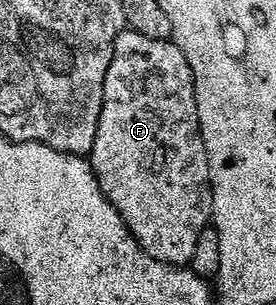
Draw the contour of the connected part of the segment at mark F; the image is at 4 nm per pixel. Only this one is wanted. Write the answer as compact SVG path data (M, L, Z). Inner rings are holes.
M129 28L118 36L118 40L114 44L114 60L110 64L110 72L106 72L102 116L98 120L98 136L94 140L90 161L102 192L108 197L110 204L114 204L114 208L118 208L122 220L128 225L141 248L150 256L154 256L154 260L167 266L191 267L194 252L198 249L198 240L202 240L202 232L206 232L212 226L212 169L198 120L196 78L192 74L186 56L176 47L175 42L154 40Z

